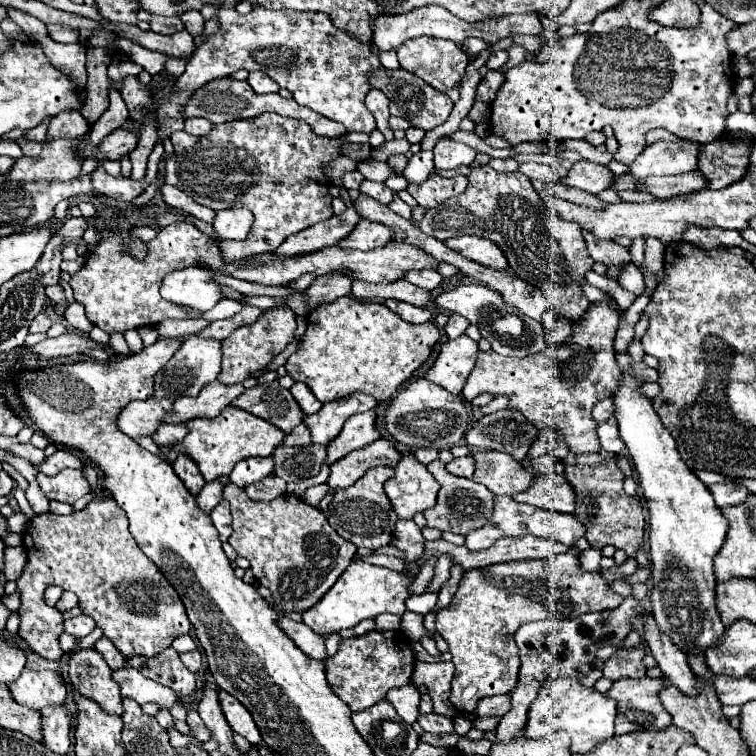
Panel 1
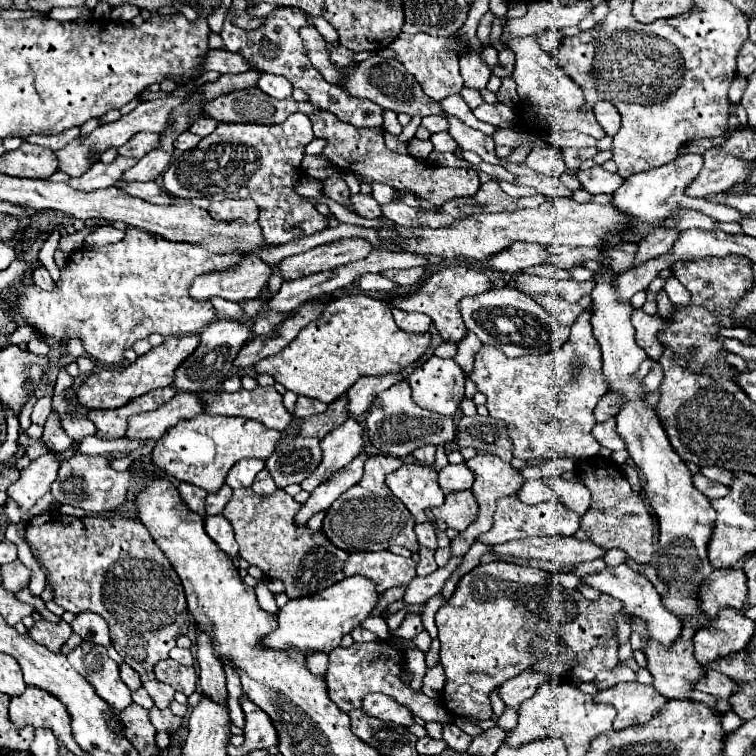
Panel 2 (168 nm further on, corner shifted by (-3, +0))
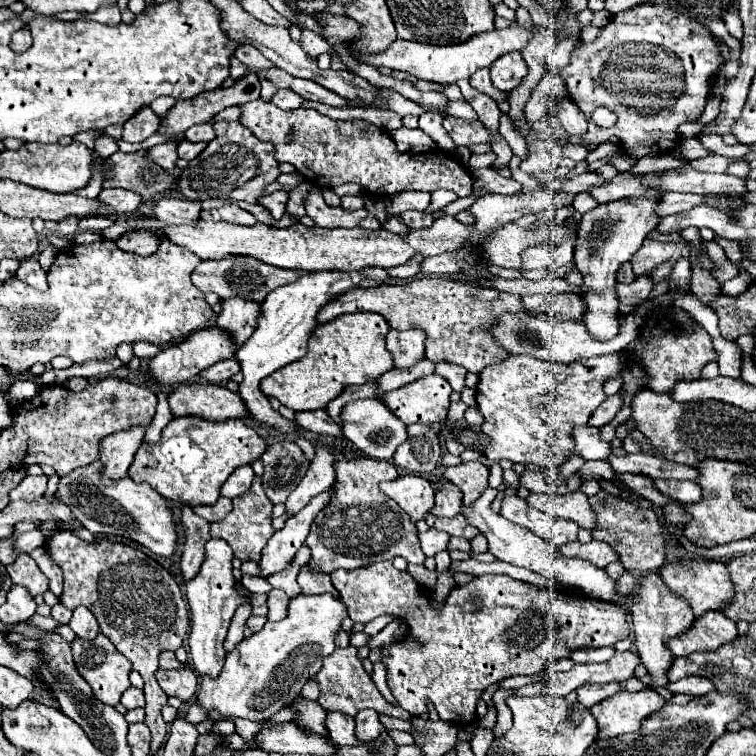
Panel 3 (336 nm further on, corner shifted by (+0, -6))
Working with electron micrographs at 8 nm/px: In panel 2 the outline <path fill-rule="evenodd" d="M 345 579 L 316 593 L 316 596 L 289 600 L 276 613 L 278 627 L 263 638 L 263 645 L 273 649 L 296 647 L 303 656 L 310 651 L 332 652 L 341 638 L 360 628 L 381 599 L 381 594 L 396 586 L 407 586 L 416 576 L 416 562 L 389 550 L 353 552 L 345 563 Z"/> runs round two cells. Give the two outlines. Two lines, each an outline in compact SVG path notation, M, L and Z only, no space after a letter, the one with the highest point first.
M389 550L353 552L345 563L346 577L364 575L376 582L380 593L396 586L407 586L416 576L416 562Z
M364 575L345 577L344 580L316 593L316 596L289 600L276 613L278 627L263 638L263 645L273 649L296 647L303 656L310 651L332 652L341 643L341 638L360 628L381 599L376 582Z

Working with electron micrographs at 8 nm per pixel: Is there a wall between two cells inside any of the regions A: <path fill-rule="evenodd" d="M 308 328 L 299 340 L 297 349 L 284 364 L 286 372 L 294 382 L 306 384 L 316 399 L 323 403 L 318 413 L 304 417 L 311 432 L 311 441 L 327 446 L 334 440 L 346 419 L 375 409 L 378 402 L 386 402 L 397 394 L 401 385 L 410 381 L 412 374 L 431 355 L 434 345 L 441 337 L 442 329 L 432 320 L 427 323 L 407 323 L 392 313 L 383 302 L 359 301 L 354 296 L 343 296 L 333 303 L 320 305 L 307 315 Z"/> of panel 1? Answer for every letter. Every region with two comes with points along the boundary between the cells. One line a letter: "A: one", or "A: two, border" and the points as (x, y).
A: two, border (378, 401), (369, 394), (356, 391), (323, 404)

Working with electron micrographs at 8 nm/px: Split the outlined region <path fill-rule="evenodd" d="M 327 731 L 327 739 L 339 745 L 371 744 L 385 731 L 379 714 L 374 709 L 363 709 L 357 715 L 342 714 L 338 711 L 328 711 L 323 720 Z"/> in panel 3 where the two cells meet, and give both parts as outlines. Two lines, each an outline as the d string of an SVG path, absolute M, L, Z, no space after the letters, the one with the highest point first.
M363 709L354 716L355 738L359 742L371 744L378 739L380 733L385 731L383 722L380 722L379 714L374 709Z
M328 711L323 720L323 727L327 731L327 739L339 745L361 745L355 738L355 720L351 715L338 711Z

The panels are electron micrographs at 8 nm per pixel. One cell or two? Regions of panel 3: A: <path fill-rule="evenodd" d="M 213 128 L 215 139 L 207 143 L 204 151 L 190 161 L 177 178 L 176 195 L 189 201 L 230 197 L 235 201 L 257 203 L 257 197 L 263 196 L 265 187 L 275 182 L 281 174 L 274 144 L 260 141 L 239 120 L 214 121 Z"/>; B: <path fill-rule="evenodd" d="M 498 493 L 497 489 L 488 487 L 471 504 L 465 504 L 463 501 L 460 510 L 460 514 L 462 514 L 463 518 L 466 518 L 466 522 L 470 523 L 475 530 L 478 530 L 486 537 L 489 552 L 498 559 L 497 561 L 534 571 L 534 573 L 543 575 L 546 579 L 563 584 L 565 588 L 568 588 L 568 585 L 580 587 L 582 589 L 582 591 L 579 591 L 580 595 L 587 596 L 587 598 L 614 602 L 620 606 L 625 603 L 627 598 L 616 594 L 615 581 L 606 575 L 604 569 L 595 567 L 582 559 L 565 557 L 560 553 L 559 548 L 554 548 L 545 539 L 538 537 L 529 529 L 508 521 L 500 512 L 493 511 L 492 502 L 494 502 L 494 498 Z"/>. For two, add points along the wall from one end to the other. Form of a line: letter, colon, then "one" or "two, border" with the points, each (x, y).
A: one
B: one

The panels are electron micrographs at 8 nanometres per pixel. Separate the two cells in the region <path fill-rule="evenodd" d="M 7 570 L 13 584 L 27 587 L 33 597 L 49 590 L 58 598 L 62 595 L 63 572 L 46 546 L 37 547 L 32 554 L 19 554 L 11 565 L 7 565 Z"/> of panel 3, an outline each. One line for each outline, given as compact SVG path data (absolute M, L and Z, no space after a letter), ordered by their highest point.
M40 546L32 551L31 557L35 559L36 564L42 573L49 579L49 590L60 598L63 592L63 572L62 569L55 564L52 559L48 548L46 546Z
M19 554L19 557L11 565L7 565L7 570L13 584L27 587L33 597L46 594L46 591L49 591L49 579L39 569L31 554Z

